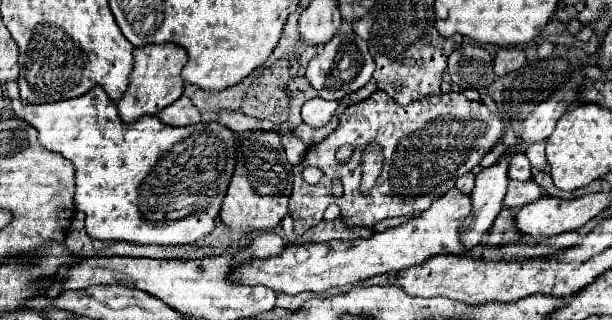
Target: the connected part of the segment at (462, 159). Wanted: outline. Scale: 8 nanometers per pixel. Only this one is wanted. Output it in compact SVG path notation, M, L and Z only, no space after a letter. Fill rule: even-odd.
M377 90L371 94L371 98L365 98L365 102L347 106L335 132L317 146L311 146L303 162L293 166L295 182L289 198L289 216L293 218L295 234L303 234L307 228L311 228L311 224L317 224L329 204L339 204L343 218L353 226L373 226L375 222L397 212L427 210L435 198L443 196L455 186L459 176L467 174L481 162L481 158L503 136L503 128L503 120L499 116L491 116L483 102L467 100L457 92L427 96L409 106L397 106L387 92ZM371 140L383 148L385 164L371 192L361 194L361 150ZM343 146L353 146L353 154L341 164L337 162L335 154ZM307 166L317 166L323 170L319 184L307 184L303 180L301 174ZM335 176L343 178L343 198L331 194L331 180Z

